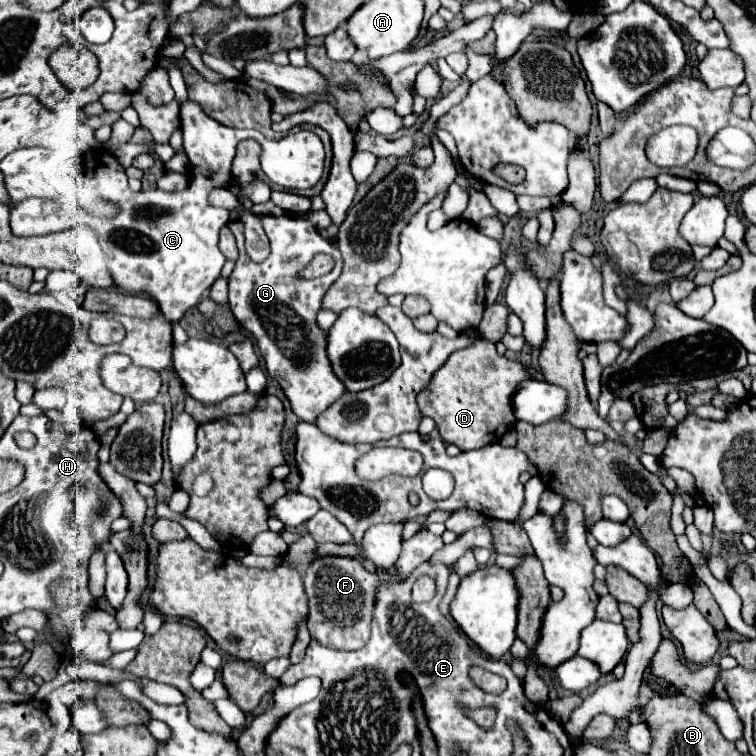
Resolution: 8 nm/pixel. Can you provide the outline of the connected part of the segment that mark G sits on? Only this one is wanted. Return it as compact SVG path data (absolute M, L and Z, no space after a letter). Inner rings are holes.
M263 217L263 227L269 237L271 253L265 261L255 263L249 259L243 247L243 221L229 223L239 249L239 259L229 277L229 305L237 321L245 331L249 331L265 357L267 371L277 379L295 411L303 421L315 423L317 415L323 413L333 401L337 401L347 389L331 371L327 359L327 331L317 325L317 311L321 309L323 295L329 291L331 283L339 277L343 259L339 249L319 235L305 219L297 217ZM329 253L335 259L335 269L315 279L297 279L297 273L311 262L315 254Z

